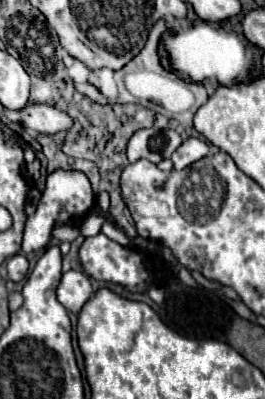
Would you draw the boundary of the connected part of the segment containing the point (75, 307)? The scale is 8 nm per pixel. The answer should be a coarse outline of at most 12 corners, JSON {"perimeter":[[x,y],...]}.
{"perimeter":[[68,271],[58,285],[58,301],[78,313],[92,297],[90,279]]}

